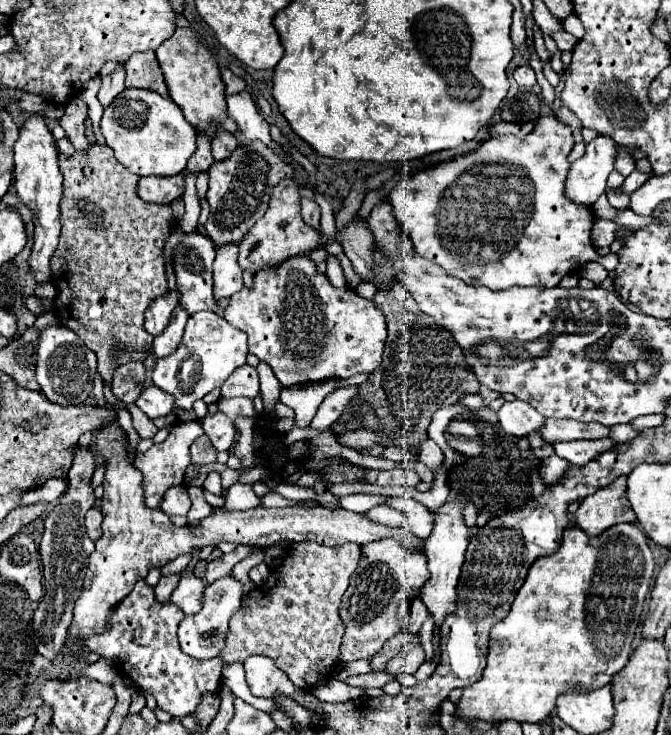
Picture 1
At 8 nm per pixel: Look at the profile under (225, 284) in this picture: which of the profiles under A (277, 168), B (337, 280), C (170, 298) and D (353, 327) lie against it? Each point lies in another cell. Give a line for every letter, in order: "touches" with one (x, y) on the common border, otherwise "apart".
A: touches (227, 244)
B: apart
C: apart
D: touches (235, 293)

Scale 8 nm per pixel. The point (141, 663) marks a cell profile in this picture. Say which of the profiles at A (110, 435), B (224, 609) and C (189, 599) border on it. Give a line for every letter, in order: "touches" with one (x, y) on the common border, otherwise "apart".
A: touches (111, 615)
B: touches (183, 651)
C: touches (177, 607)

